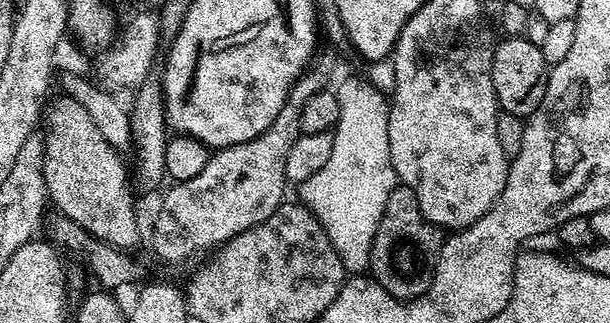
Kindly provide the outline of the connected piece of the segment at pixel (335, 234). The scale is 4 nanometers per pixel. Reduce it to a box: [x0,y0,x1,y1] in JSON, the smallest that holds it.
[298,76,397,272]

